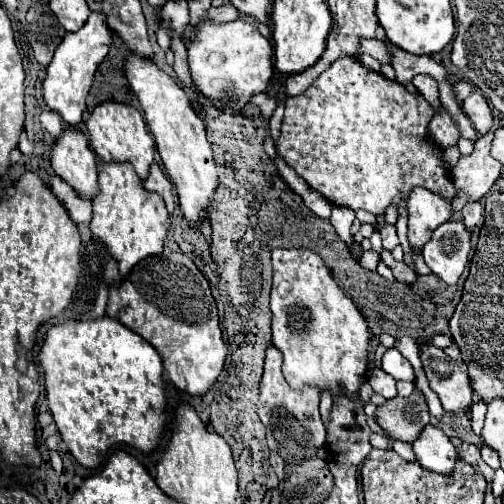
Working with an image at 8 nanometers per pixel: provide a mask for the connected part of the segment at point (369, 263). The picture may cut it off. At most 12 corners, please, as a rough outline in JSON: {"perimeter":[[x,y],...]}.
{"perimeter":[[373,250],[365,251],[362,266],[376,272],[380,256]]}

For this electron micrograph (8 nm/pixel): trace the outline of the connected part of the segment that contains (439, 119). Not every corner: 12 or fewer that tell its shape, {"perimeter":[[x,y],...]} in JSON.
{"perimeter":[[443,106],[429,124],[441,148],[457,144],[459,130]]}

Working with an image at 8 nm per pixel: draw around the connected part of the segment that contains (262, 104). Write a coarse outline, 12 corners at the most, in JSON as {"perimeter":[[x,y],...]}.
{"perimeter":[[257,94],[253,104],[260,108],[260,113],[270,120],[277,100],[267,94]]}

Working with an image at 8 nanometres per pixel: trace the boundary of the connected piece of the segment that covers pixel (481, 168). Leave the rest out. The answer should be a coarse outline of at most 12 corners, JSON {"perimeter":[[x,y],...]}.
{"perimeter":[[493,132],[453,168],[457,212],[491,192],[501,164],[489,154]]}

